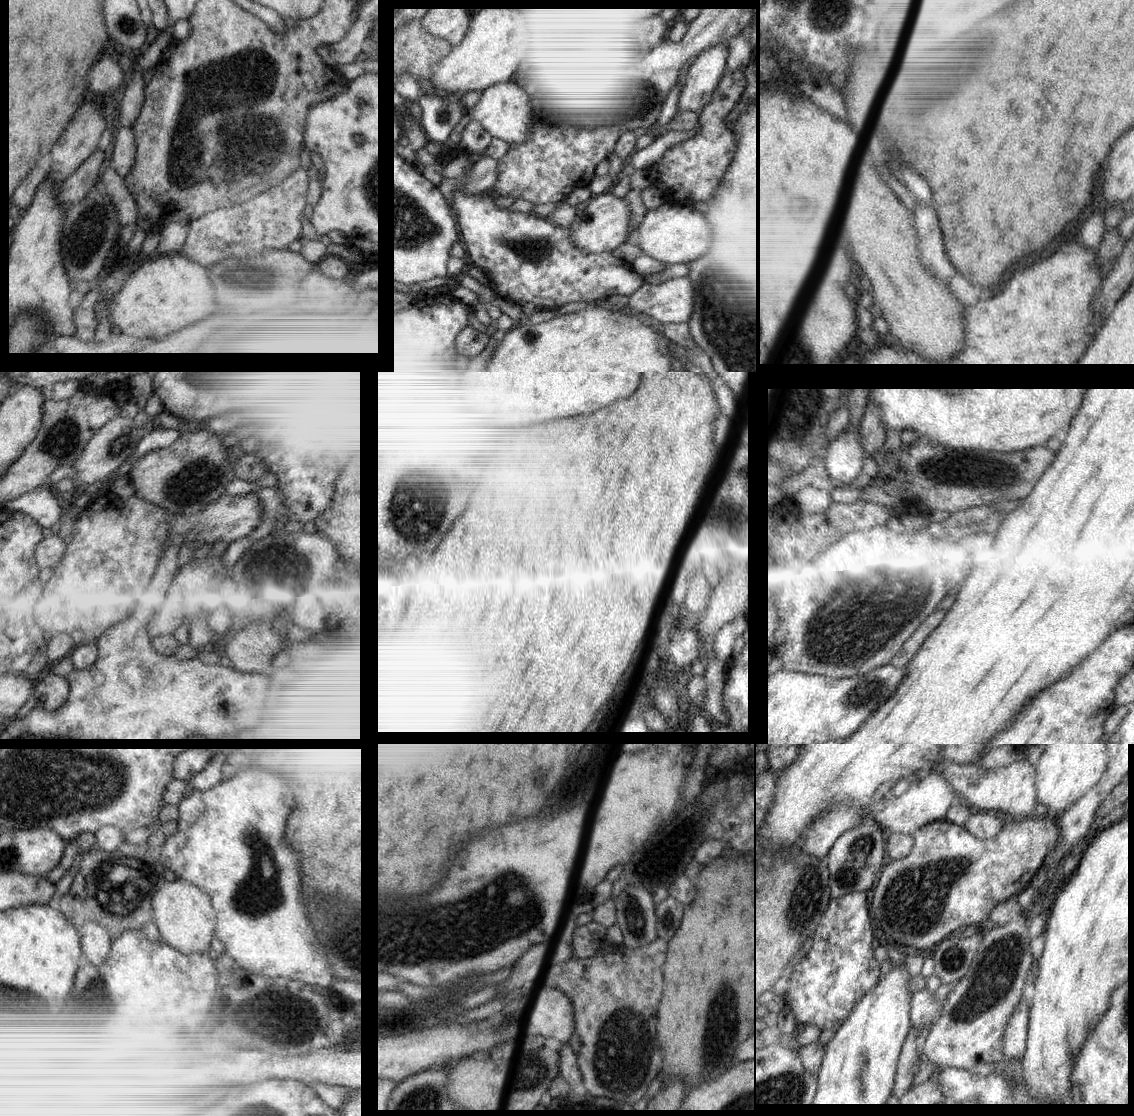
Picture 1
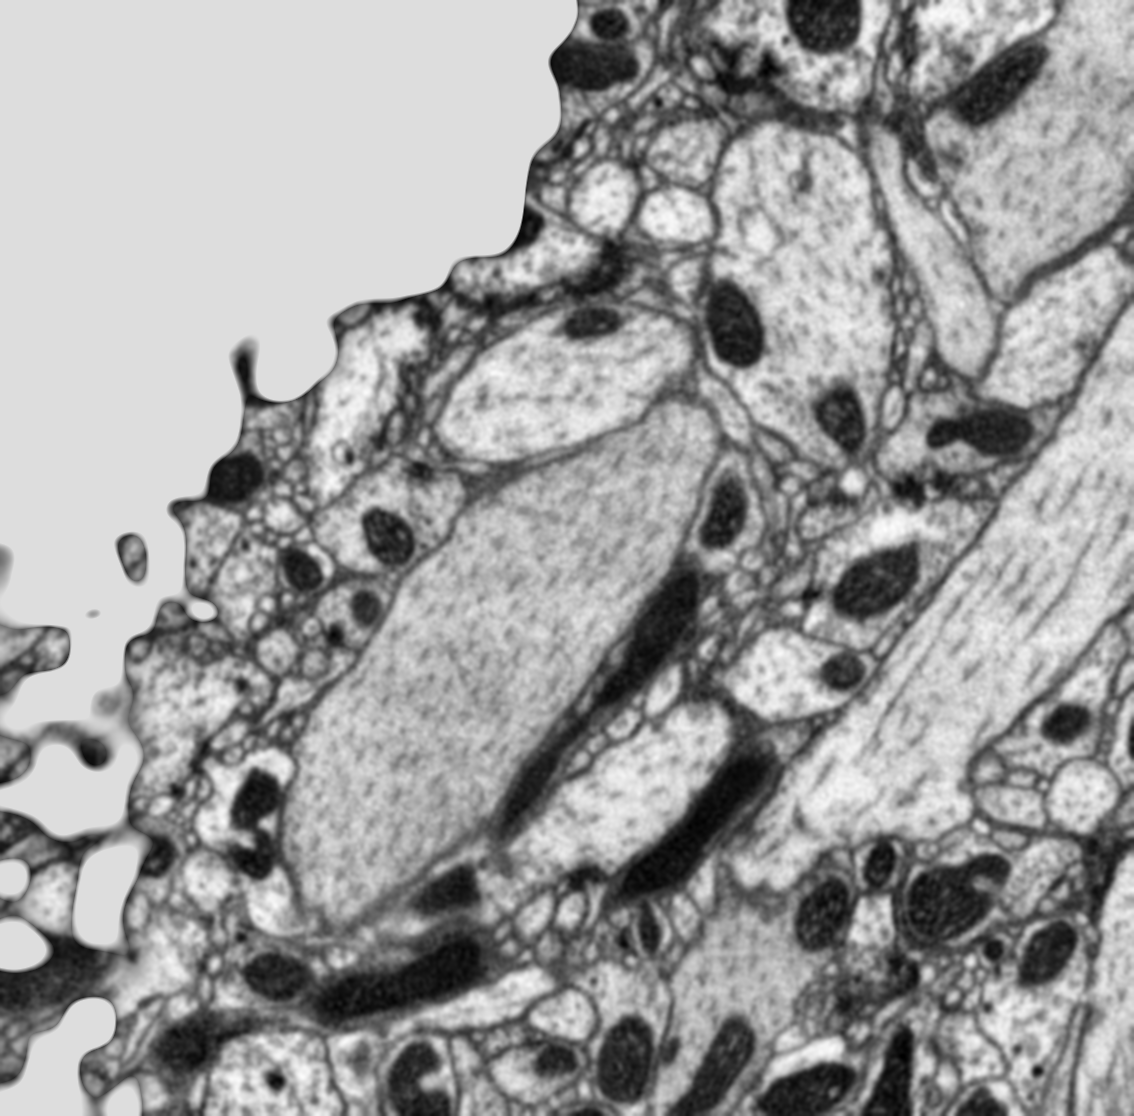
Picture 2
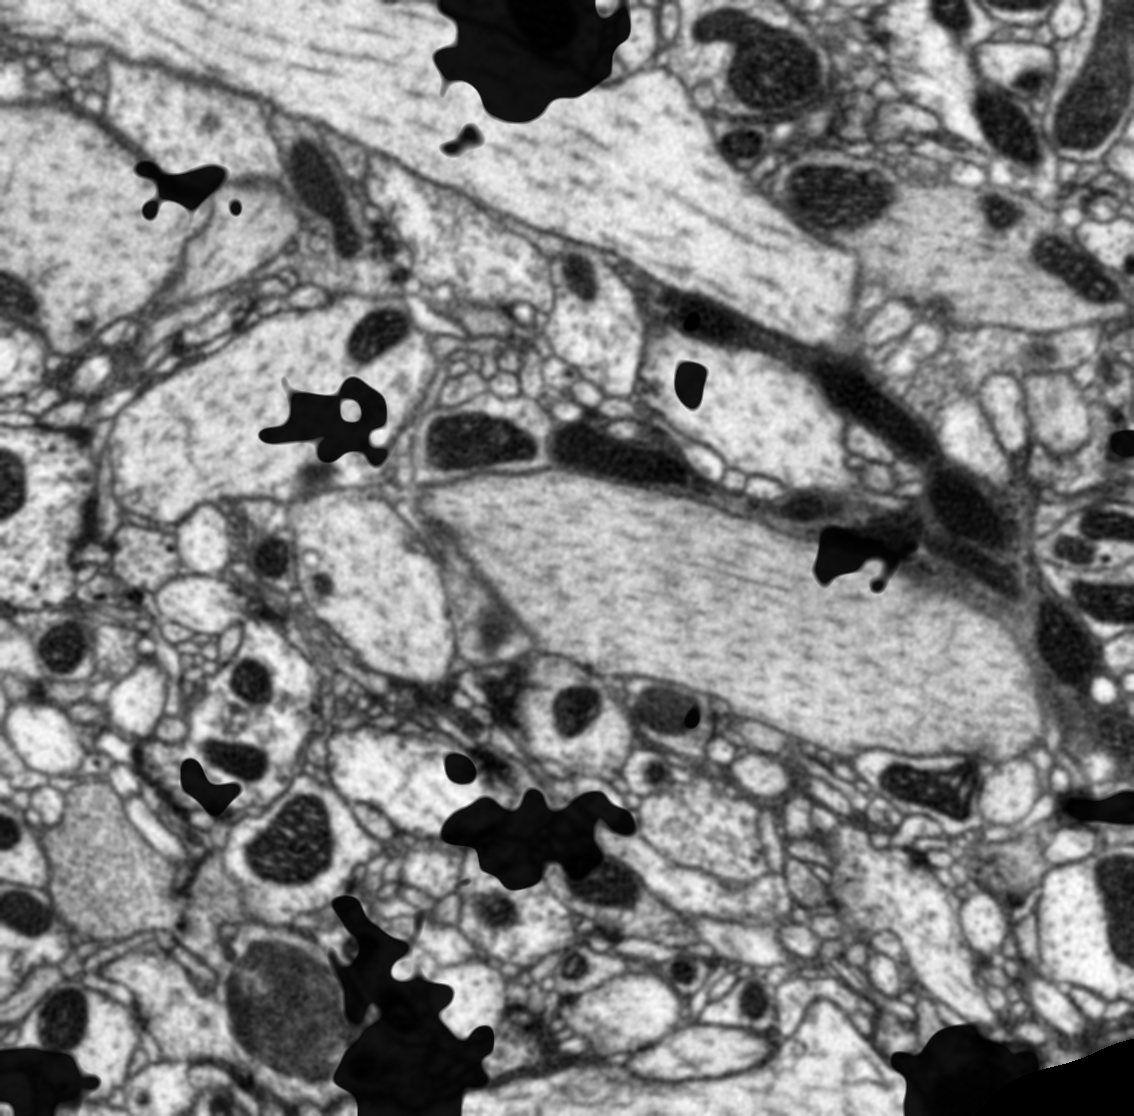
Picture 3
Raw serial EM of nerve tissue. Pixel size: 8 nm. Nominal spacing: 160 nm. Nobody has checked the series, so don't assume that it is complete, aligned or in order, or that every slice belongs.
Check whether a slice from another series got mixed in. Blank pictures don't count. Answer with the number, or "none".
none

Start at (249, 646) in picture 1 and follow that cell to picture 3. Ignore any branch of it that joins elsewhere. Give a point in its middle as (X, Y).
(758, 774)

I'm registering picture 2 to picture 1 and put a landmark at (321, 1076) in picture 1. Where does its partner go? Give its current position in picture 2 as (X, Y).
(323, 1033)

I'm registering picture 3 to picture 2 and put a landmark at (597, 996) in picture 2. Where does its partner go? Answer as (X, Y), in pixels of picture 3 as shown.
(974, 402)

